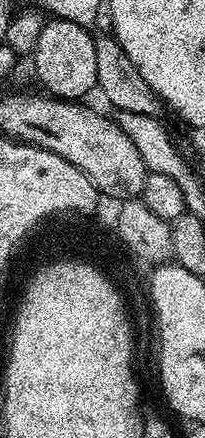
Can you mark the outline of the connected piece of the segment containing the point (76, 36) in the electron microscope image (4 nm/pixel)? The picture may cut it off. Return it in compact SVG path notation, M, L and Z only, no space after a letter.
M53 18L42 25L31 61L37 69L37 78L48 93L62 100L81 100L84 94L94 93L97 85L94 35L79 24L67 19Z

